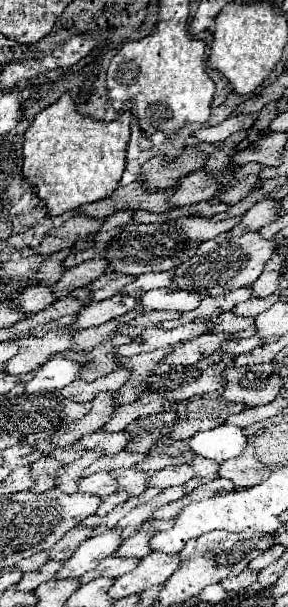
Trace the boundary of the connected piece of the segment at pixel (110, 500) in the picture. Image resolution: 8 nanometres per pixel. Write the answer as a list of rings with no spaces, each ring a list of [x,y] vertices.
[[[125,491],[116,492],[107,496],[105,501],[101,503],[99,511],[97,511],[95,515],[91,515],[89,519],[85,519],[81,525],[91,525],[91,527],[93,527],[93,525],[99,525],[108,513],[113,511],[118,505],[127,502],[130,498],[132,497]]]

